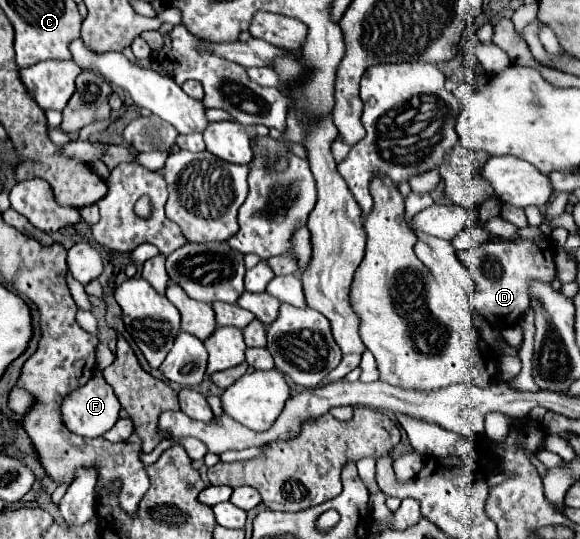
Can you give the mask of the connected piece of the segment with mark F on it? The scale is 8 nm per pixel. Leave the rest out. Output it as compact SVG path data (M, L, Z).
M100 371L82 389L68 395L62 405L64 425L84 437L100 437L110 431L118 421L118 413L120 403Z

